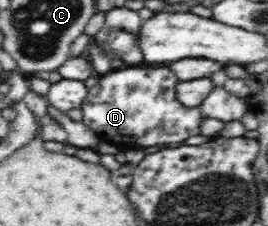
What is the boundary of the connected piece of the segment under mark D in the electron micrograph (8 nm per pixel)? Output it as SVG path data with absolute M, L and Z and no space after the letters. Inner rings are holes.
M129 67L111 71L99 76L97 84L88 89L80 105L82 122L98 133L101 141L121 149L183 143L185 139L199 135L205 114L200 106L185 106L178 99L179 83L177 72L171 67Z

